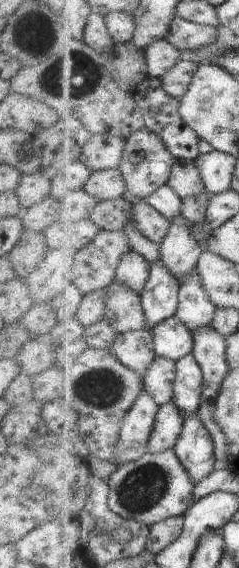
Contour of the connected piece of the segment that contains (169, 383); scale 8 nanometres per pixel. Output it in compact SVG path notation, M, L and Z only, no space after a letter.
M159 356L147 378L144 379L146 392L157 401L159 406L174 402L177 377L177 361Z

